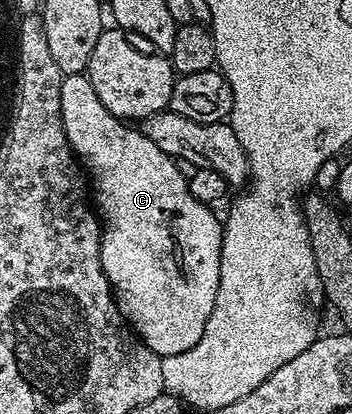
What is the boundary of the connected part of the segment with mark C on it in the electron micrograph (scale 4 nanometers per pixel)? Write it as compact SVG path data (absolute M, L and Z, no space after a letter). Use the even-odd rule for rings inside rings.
M84 74L77 76L63 75L62 85L60 86L60 118L64 122L64 134L70 143L70 149L81 167L84 169L85 175L88 177L89 183L92 185L92 200L96 205L96 211L100 217L102 225L102 241L100 242L100 262L104 274L110 283L110 290L114 294L114 303L118 306L118 312L122 319L126 321L134 330L135 336L139 340L143 340L157 356L175 356L176 354L184 354L184 350L192 350L196 346L196 342L200 342L200 334L204 334L204 326L208 326L208 318L212 314L212 306L216 302L216 294L220 286L220 250L222 249L222 230L223 221L218 220L218 216L213 207L204 202L196 202L196 198L192 198L192 190L187 173L181 172L177 168L175 157L164 154L164 150L160 150L160 146L156 146L156 142L152 142L147 138L145 131L136 129L125 120L118 120L108 110L104 110L104 106L100 102L100 98L96 98L96 90L92 90L92 82Z

